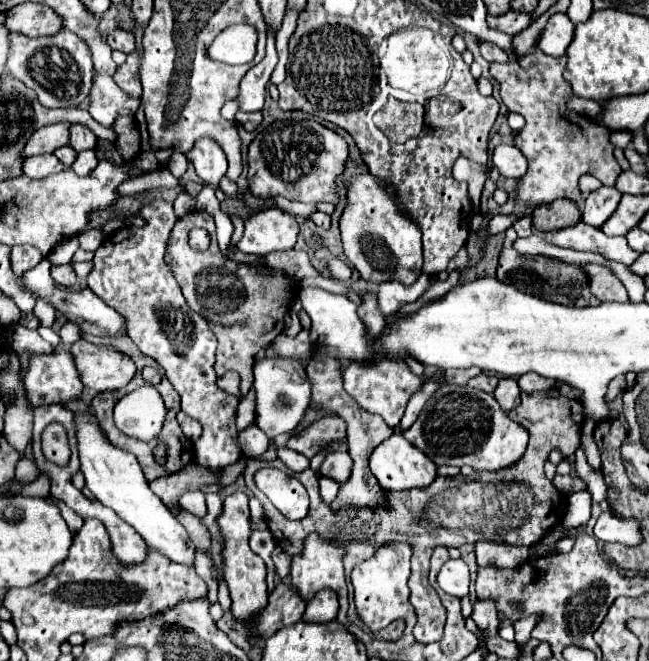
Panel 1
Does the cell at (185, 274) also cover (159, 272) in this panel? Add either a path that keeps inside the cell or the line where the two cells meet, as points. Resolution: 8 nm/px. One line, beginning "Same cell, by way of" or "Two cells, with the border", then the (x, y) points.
Two cells, with the border (177, 219), (168, 239), (165, 260), (170, 266), (186, 298), (187, 304), (196, 313), (204, 317), (210, 329), (214, 332), (217, 339), (217, 348)

